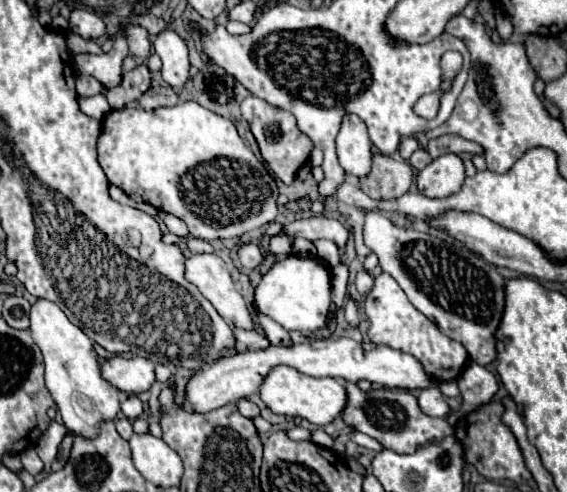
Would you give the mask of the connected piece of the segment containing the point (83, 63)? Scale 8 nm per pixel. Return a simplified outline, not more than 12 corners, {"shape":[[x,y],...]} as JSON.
{"shape":[[115,37],[103,55],[75,55],[81,75],[97,77],[107,89],[121,83],[127,39]]}

